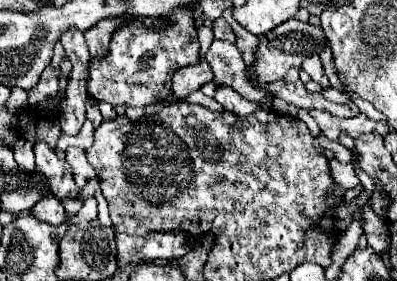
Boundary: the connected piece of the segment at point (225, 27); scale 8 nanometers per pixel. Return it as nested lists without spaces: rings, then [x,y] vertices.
[[[217,18],[213,22],[213,36],[217,40],[227,40],[227,42],[235,42],[235,34],[231,30],[231,26],[225,22],[225,18]]]

